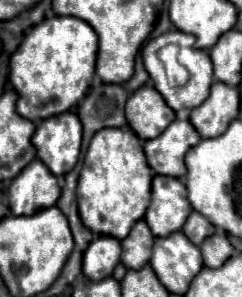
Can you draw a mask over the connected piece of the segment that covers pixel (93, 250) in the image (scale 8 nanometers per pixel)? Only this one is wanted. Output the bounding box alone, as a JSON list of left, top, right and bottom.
[82,236,120,280]

